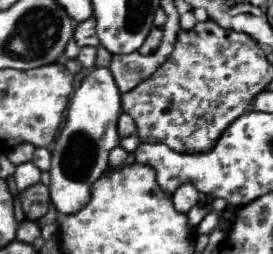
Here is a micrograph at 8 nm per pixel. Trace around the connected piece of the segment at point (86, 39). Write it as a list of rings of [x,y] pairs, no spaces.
[[[93,17],[79,23],[79,27],[75,29],[75,41],[79,47],[85,47],[85,45],[99,47],[99,37],[95,33],[95,19]]]

